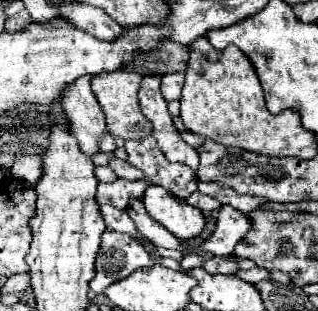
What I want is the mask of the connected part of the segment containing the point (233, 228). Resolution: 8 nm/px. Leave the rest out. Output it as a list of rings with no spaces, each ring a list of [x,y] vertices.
[[[228,204],[220,206],[218,214],[226,214],[226,216],[218,216],[216,218],[216,230],[212,232],[212,236],[208,240],[204,240],[198,246],[198,250],[210,252],[214,256],[228,256],[228,254],[232,254],[234,246],[250,230],[250,220],[248,220],[246,214],[234,210]]]

